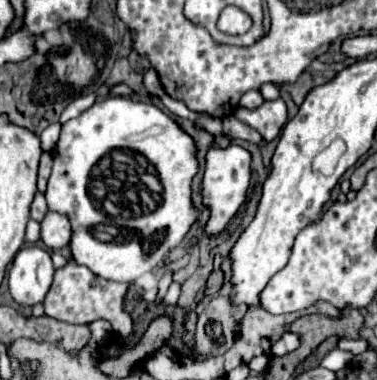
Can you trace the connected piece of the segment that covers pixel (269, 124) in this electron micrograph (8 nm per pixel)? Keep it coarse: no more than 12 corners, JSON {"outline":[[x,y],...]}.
{"outline":[[281,98],[257,110],[237,108],[235,118],[255,128],[265,142],[279,136],[287,122]]}

